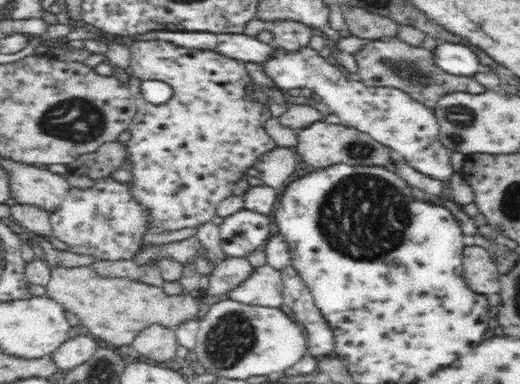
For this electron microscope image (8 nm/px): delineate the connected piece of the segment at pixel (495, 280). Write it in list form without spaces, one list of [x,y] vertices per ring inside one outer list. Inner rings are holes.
[[[467,243],[463,257],[463,277],[467,285],[479,293],[501,293],[501,273],[495,259],[483,249]]]

